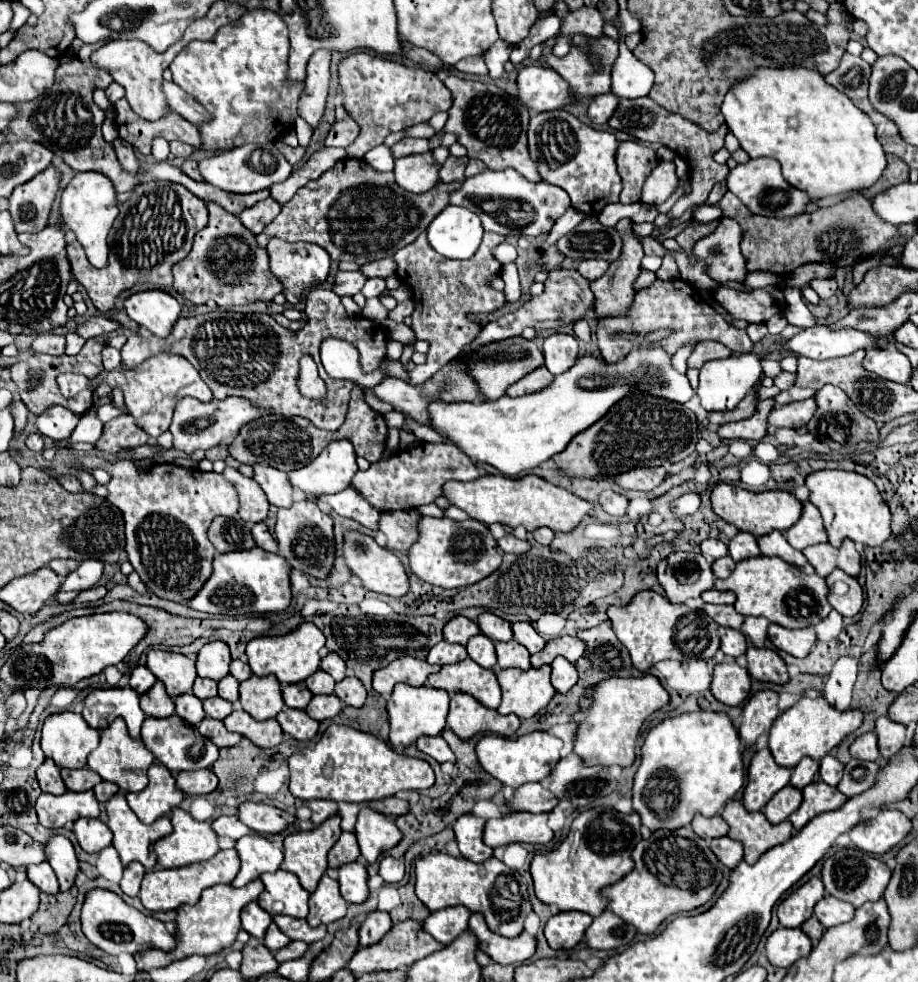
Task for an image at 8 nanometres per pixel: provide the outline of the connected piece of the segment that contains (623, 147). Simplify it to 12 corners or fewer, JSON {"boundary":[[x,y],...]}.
{"boundary":[[620,142],[620,202],[638,202],[656,152],[640,142]]}

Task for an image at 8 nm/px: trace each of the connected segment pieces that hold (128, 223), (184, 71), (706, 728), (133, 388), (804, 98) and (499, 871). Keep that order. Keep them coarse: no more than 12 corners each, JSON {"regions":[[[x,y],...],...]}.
{"regions":[[[182,184],[118,194],[108,266],[66,246],[100,312],[134,284],[170,288],[208,222]],[[248,10],[170,64],[210,114],[198,150],[294,126],[288,26]],[[726,712],[654,726],[634,776],[650,830],[714,816],[744,786]],[[160,352],[134,368],[104,370],[128,414],[150,438],[174,406],[212,400],[198,370]],[[808,68],[722,102],[750,158],[824,200],[886,168],[868,114]],[[430,852],[416,896],[430,912],[462,904],[518,936],[528,890],[498,858]]]}

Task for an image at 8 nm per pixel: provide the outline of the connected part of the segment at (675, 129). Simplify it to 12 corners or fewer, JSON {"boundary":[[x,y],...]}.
{"boundary":[[648,96],[620,100],[608,126],[672,148],[692,164],[690,194],[666,216],[704,204],[726,180],[712,154],[728,128],[706,132]]}

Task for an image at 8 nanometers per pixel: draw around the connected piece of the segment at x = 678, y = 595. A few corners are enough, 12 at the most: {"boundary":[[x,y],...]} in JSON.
{"boundary":[[672,552],[658,582],[680,604],[710,590],[702,554]]}

